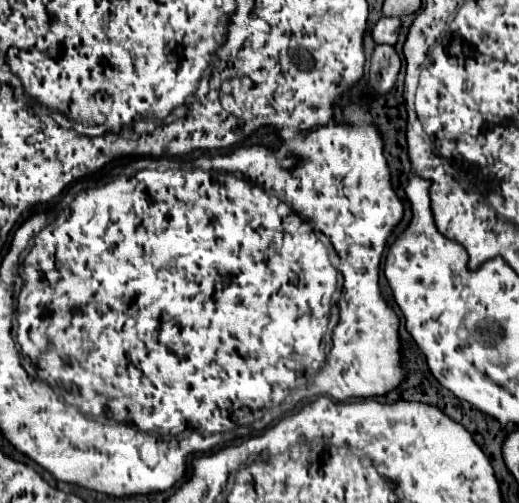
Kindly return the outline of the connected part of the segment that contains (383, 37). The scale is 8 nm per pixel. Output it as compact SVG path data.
M382 16L372 30L374 44L396 44L398 34L400 34L400 24L402 24L400 18Z

